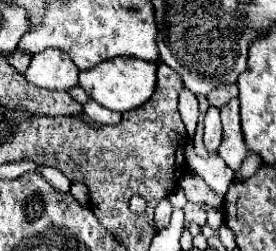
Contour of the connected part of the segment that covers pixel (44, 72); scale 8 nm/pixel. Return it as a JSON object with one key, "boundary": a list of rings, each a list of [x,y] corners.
{"boundary":[[[46,48],[32,56],[32,62],[24,76],[30,84],[46,90],[70,90],[78,86],[78,74],[80,70],[76,68],[76,64],[72,64],[66,52]]]}

